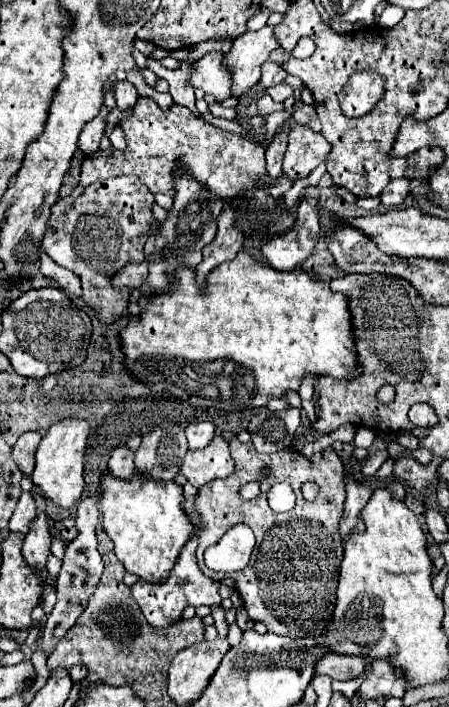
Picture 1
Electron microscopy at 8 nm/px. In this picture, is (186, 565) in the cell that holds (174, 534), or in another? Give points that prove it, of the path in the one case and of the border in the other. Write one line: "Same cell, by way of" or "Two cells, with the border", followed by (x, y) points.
Two cells, with the border (151, 582), (162, 583), (168, 578), (172, 568), (174, 568), (178, 561), (182, 548), (192, 535), (192, 523), (182, 510), (182, 502), (185, 498)

